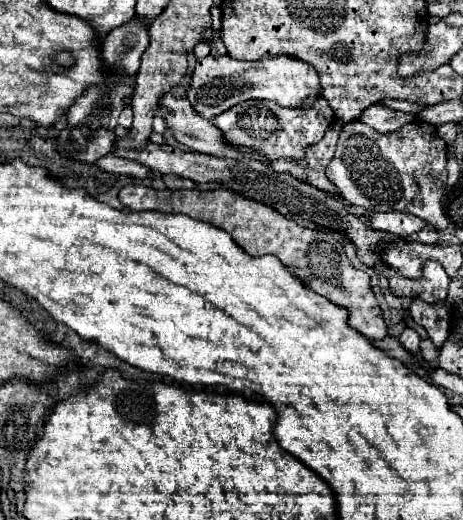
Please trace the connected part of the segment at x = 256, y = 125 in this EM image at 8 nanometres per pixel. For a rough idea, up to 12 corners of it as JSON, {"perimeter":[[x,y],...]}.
{"perimeter":[[245,101],[213,119],[227,143],[303,159],[333,109]]}

